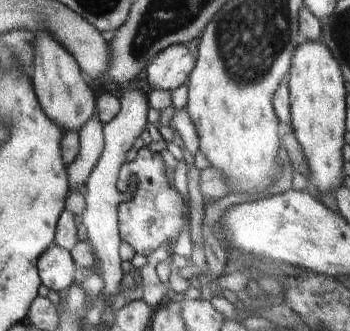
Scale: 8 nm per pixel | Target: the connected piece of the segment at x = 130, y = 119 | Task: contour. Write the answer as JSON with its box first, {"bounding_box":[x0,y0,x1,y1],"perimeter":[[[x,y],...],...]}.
{"bounding_box":[83,88,152,296],"perimeter":[[[141,88],[127,90],[124,96],[122,98],[123,110],[115,120],[105,126],[105,152],[89,180],[88,193],[85,196],[87,208],[83,213],[83,223],[88,229],[89,241],[99,258],[98,271],[106,282],[104,290],[109,296],[119,294],[121,282],[123,282],[121,244],[124,238],[120,230],[120,208],[125,196],[120,189],[120,172],[129,158],[127,156],[129,150],[133,150],[133,147],[140,147],[140,136],[147,128],[147,121],[151,120],[152,112],[149,95],[145,94]]]}

